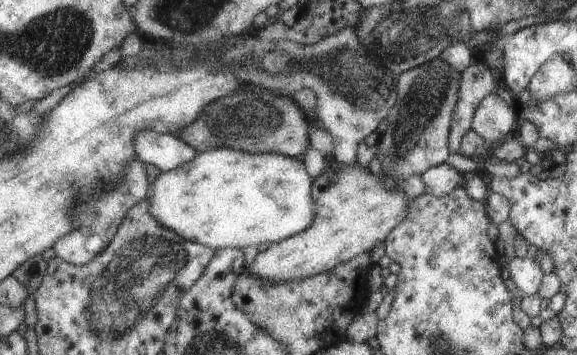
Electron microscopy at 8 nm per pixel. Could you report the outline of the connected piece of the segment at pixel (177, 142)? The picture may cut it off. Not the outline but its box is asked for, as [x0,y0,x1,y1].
[135,130,199,173]

